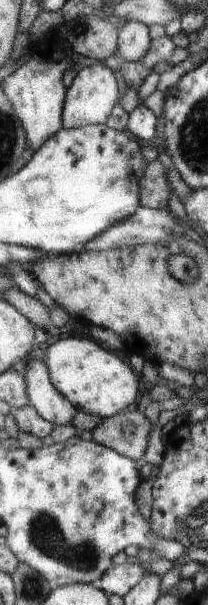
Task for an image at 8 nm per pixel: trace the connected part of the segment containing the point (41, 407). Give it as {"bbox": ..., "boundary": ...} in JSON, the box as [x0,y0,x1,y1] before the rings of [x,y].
{"bbox":[20,355,78,426],"boundary":[[[42,355],[24,364],[20,370],[27,384],[30,405],[40,413],[41,418],[48,419],[55,426],[71,426],[78,409],[53,386]]]}

